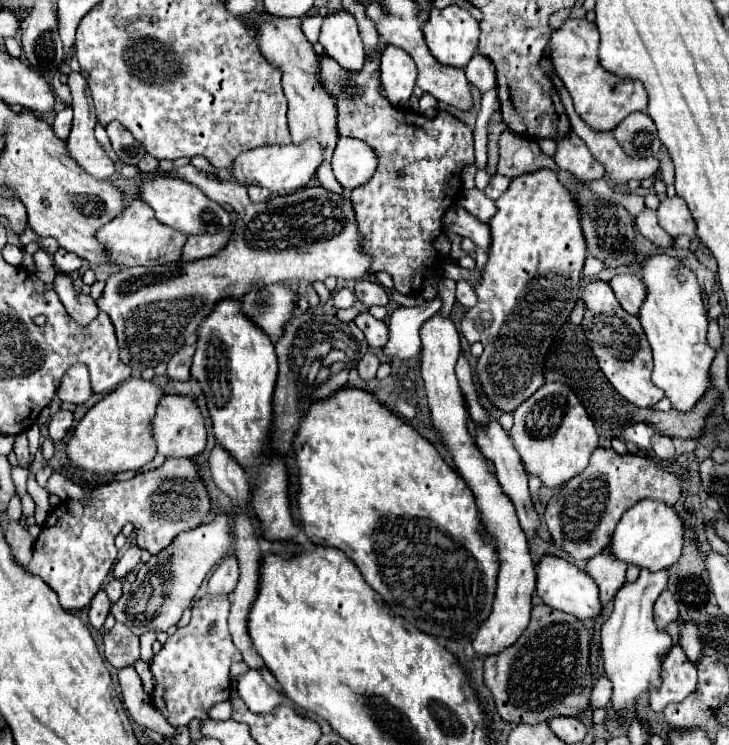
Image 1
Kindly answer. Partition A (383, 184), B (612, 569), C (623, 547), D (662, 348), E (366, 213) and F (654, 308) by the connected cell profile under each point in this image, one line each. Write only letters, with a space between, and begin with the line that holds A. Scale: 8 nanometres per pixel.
A E
B
C
D F

